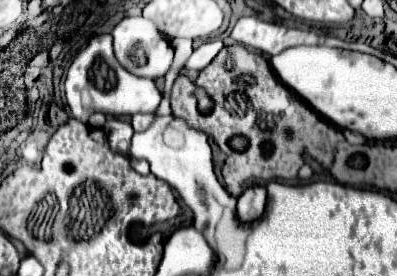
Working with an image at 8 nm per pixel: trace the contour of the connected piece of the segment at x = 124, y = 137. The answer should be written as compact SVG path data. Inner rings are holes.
M108 118L106 124L102 126L106 138L108 138L108 146L112 150L116 150L118 154L130 156L130 138L134 134L132 124L118 120L118 118Z

